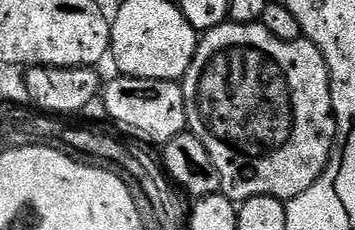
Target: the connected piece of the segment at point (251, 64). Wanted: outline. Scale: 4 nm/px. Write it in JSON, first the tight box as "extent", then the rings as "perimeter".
{"extent":[181,23,335,203],"perimeter":[[[224,23],[215,29],[206,30],[200,36],[199,45],[195,49],[193,59],[187,68],[187,74],[181,79],[185,95],[185,111],[187,112],[187,129],[201,143],[205,143],[205,151],[209,151],[209,159],[213,159],[213,167],[217,167],[219,187],[224,197],[236,203],[242,203],[254,197],[275,197],[278,201],[288,202],[301,195],[301,191],[309,191],[313,183],[327,170],[331,155],[335,152],[335,112],[333,111],[333,95],[331,94],[331,72],[321,55],[319,46],[312,41],[282,41],[277,35],[269,35],[269,31],[261,23],[253,25],[237,25]]]}

